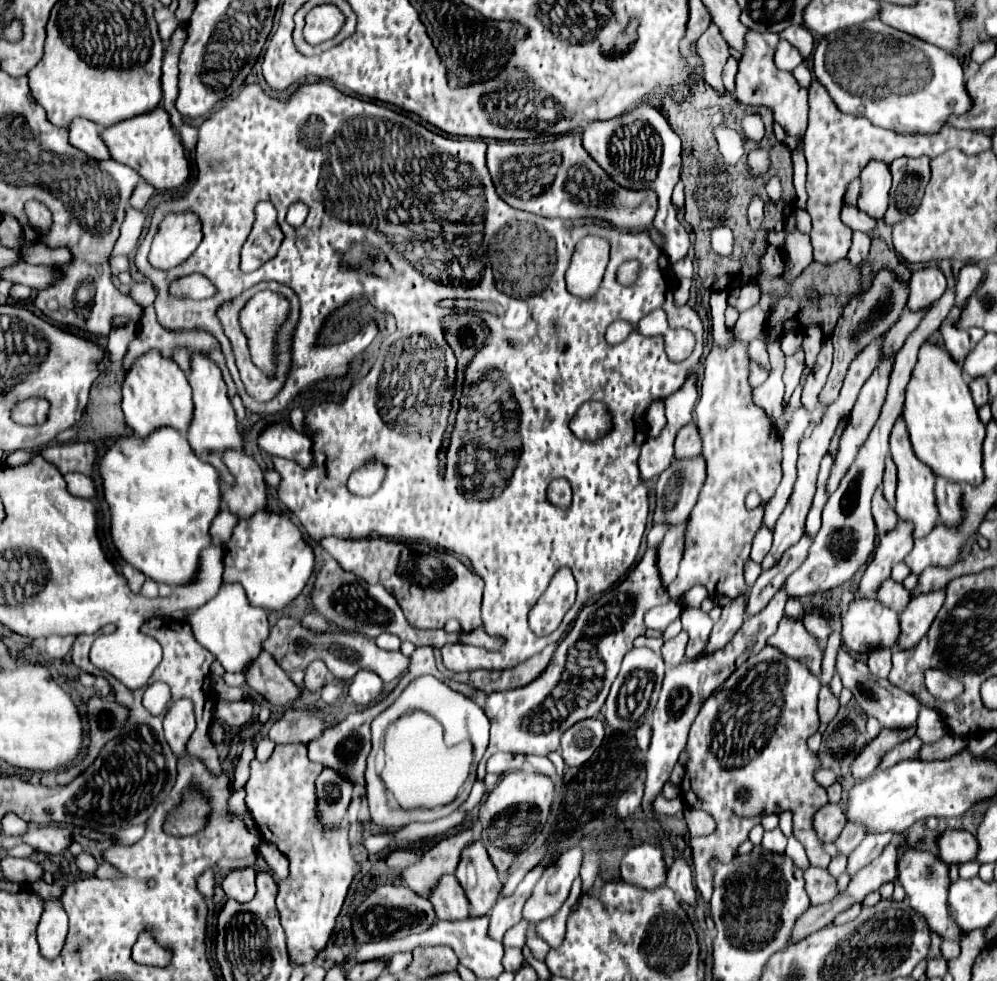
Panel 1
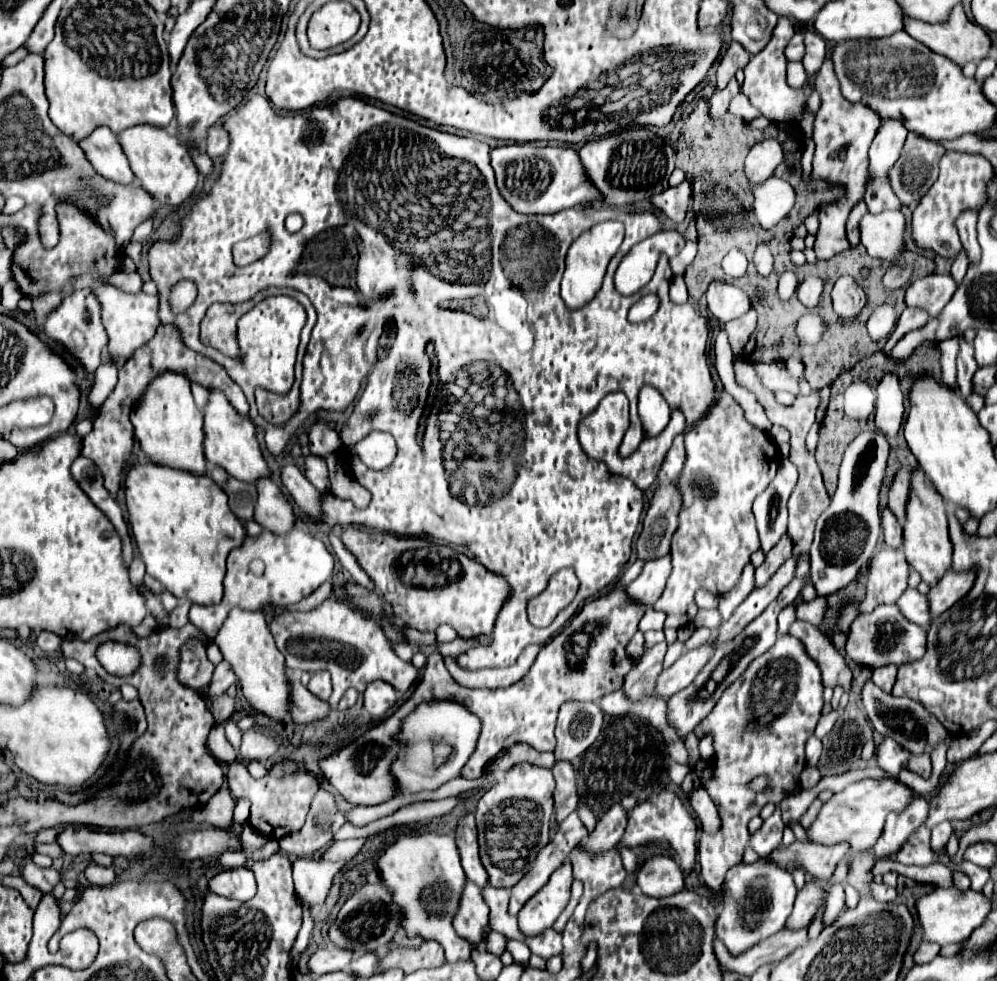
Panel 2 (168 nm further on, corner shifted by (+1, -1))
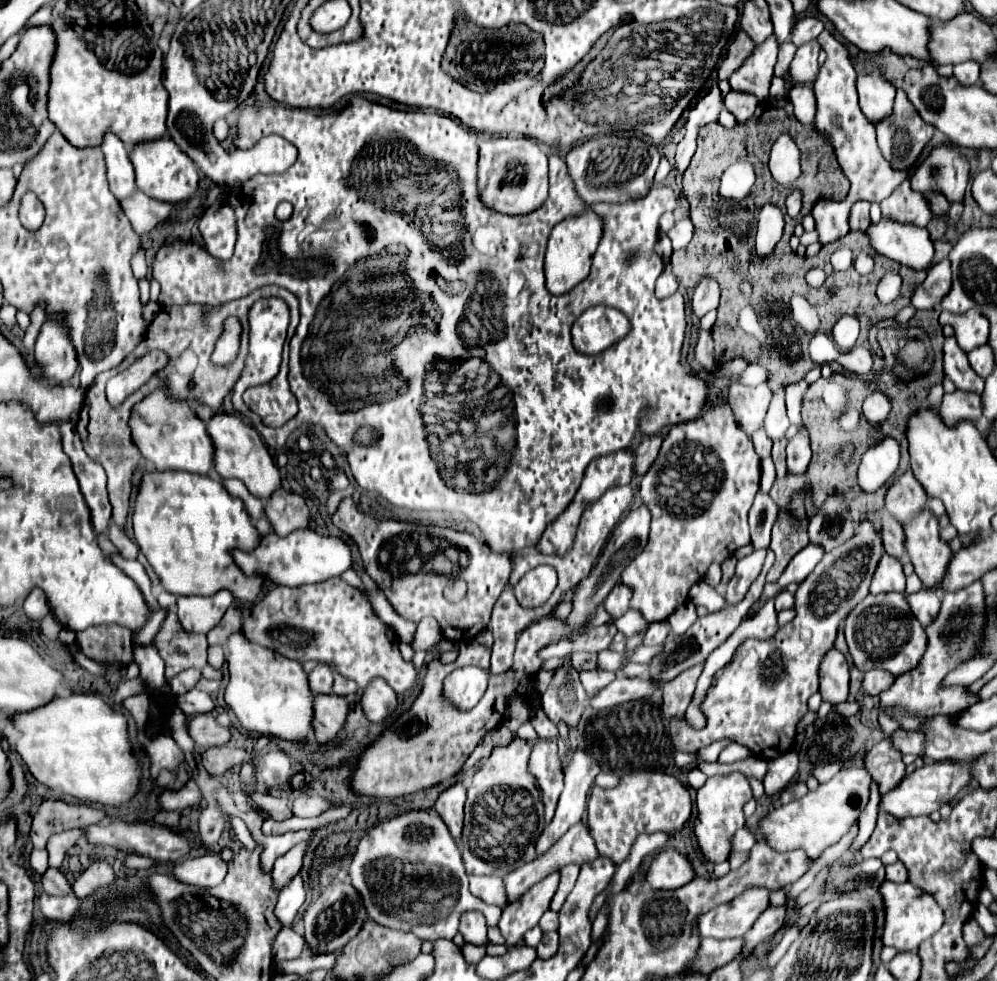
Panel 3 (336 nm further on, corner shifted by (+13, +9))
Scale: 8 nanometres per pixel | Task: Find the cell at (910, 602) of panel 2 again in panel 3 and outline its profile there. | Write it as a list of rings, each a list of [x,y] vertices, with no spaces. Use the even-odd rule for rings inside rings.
[[[922,589],[918,593],[912,593],[912,595],[906,595],[910,607],[912,607],[912,613],[914,617],[926,627],[934,621],[934,617],[938,615],[940,611],[940,605],[942,605],[942,599],[940,595],[934,591],[934,589]]]

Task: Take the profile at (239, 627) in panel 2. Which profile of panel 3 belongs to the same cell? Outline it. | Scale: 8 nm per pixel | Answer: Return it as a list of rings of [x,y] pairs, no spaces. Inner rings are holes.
[[[240,631],[230,637],[226,659],[230,663],[230,681],[224,691],[224,701],[234,711],[238,723],[246,731],[306,745],[310,741],[316,695],[308,687],[308,675],[302,665],[272,649],[246,641]]]

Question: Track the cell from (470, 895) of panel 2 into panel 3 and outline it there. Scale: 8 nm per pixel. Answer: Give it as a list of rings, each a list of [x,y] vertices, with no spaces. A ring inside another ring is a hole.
[[[464,913],[462,915],[462,923],[460,923],[460,933],[464,935],[464,939],[468,943],[474,945],[484,945],[488,943],[486,937],[486,919],[482,913]]]

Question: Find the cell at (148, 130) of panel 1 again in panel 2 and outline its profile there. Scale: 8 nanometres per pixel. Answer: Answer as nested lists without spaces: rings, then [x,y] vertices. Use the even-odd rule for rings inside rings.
[[[146,123],[138,127],[128,127],[118,135],[118,141],[122,143],[124,155],[128,155],[128,163],[136,179],[156,201],[166,205],[180,205],[192,195],[198,183],[198,169],[192,163],[186,145],[178,137],[170,135],[166,129],[150,127]]]

